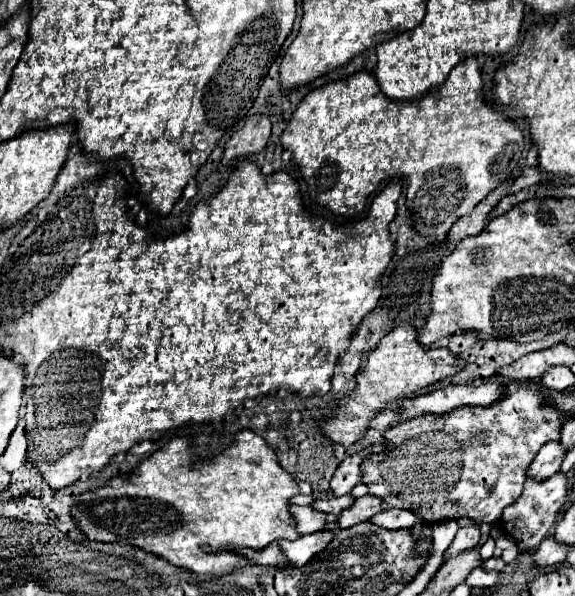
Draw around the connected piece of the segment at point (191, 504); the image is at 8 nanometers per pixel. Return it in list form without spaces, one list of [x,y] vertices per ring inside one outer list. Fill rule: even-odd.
[[[240,431],[230,447],[210,461],[194,463],[194,453],[188,447],[186,437],[174,437],[164,449],[158,449],[146,457],[132,473],[130,479],[114,477],[108,485],[86,491],[76,499],[72,515],[80,529],[92,541],[110,541],[120,545],[136,545],[144,551],[152,551],[172,565],[188,569],[192,573],[226,575],[236,569],[250,567],[250,559],[242,553],[234,553],[232,547],[246,547],[262,551],[280,539],[298,539],[294,517],[290,515],[290,499],[298,493],[294,477],[280,467],[278,457],[268,443],[254,431]],[[202,545],[210,545],[210,553],[202,551]]]

